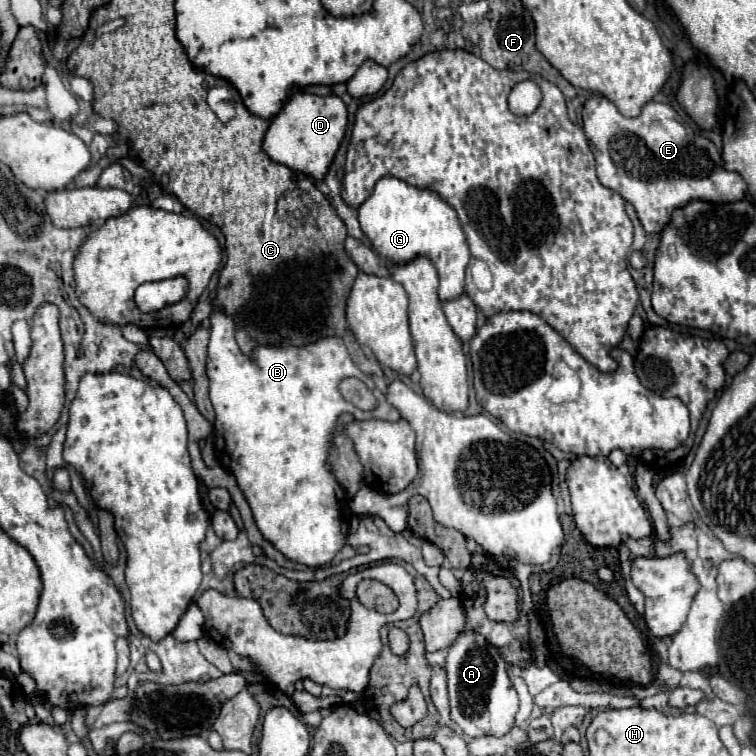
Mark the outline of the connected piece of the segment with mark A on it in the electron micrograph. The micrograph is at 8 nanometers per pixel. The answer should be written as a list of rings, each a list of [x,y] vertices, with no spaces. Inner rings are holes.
[[[475,630],[459,632],[459,636],[449,646],[449,654],[445,658],[445,670],[449,686],[451,720],[463,730],[465,736],[475,738],[485,734],[477,722],[483,716],[487,720],[489,734],[493,736],[503,736],[513,728],[513,720],[519,710],[519,698],[509,680],[507,666],[509,664],[503,658],[503,652]]]

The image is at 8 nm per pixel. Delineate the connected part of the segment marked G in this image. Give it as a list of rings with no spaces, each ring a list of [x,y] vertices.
[[[385,176],[375,184],[373,194],[359,206],[359,222],[373,250],[395,264],[405,264],[415,256],[427,256],[439,272],[439,300],[451,300],[463,294],[465,268],[469,264],[469,244],[461,222],[451,204],[431,188],[411,186],[405,180]]]

